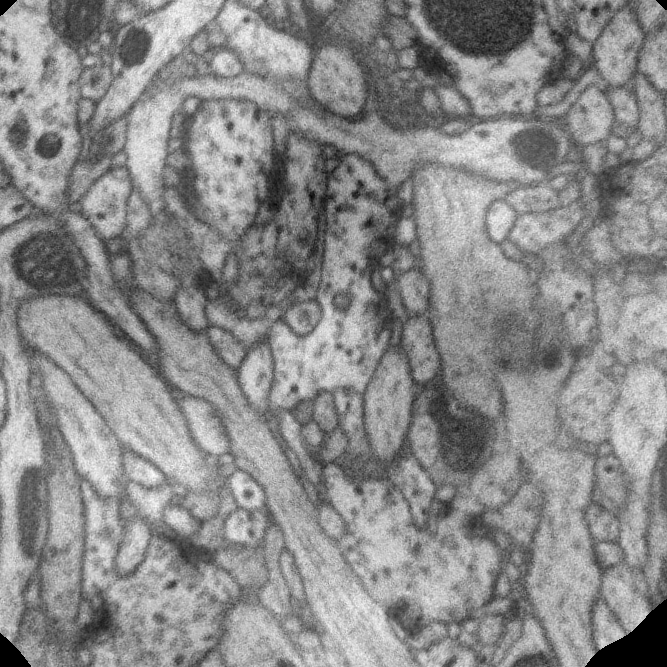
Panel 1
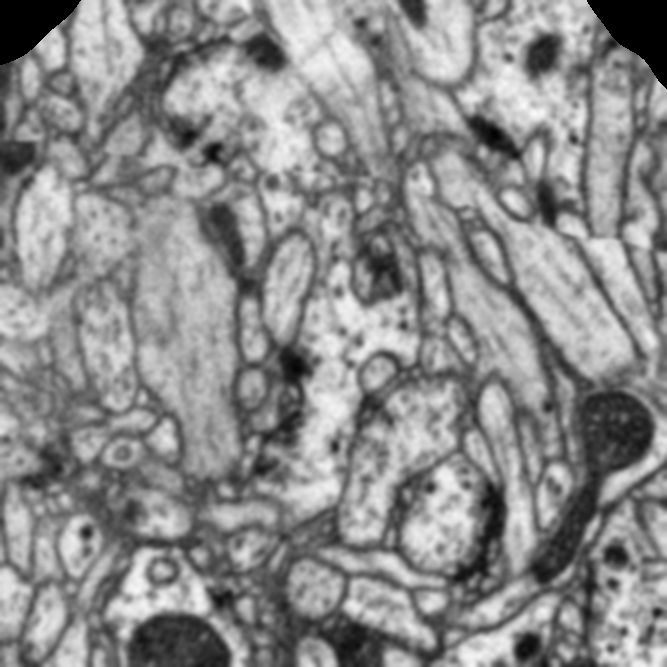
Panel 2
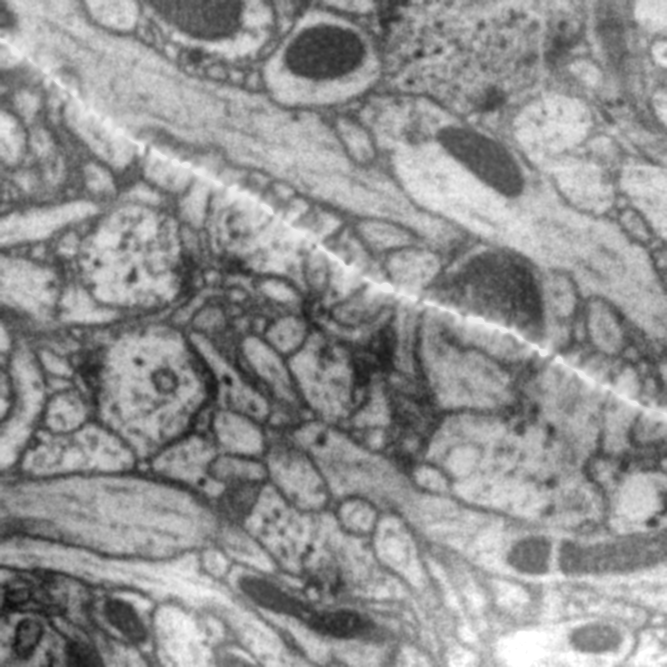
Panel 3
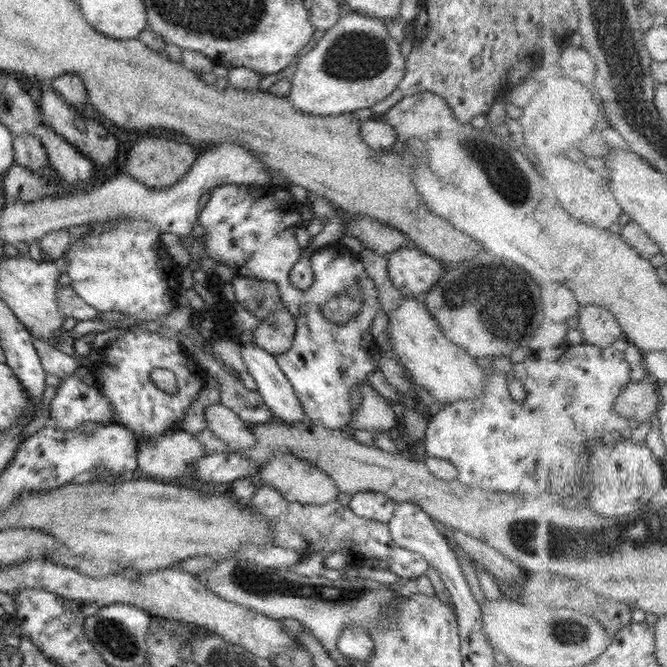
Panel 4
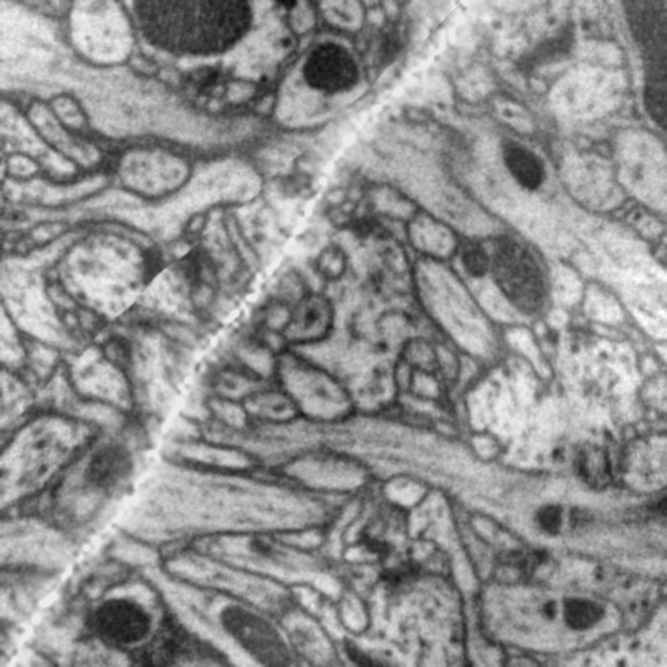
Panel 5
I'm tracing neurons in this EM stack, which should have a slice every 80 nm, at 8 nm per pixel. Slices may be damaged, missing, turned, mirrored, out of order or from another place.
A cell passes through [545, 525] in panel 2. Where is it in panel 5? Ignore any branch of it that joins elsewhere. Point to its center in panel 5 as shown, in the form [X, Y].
[92, 375]

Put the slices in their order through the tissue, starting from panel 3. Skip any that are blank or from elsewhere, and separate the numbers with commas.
3, 4, 5, 1, 2

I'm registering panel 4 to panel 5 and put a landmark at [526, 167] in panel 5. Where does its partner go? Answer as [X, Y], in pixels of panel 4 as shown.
[513, 186]

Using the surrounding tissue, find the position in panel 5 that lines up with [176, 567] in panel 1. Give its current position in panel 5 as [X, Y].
[389, 592]

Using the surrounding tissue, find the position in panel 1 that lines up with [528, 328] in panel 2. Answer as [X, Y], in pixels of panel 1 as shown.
[158, 360]

